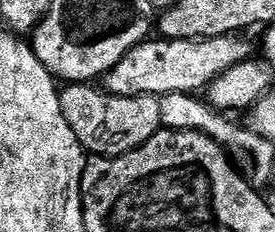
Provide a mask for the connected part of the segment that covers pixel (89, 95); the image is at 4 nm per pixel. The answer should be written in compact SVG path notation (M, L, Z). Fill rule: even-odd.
M70 83L61 90L60 107L68 127L76 131L76 139L82 144L87 154L95 157L119 157L128 151L140 148L145 141L152 139L163 128L160 115L160 100L157 97L121 97L106 92L105 88L95 87L90 83Z

